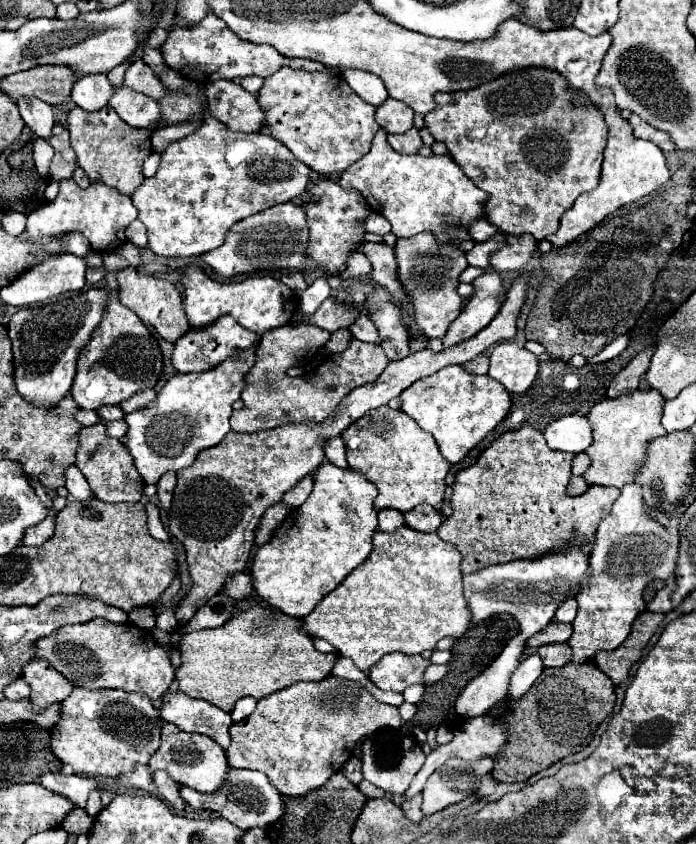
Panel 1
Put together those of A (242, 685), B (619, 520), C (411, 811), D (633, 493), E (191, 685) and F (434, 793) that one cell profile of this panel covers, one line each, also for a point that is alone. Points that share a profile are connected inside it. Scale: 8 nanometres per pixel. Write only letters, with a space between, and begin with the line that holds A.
A E
B D
C
F

